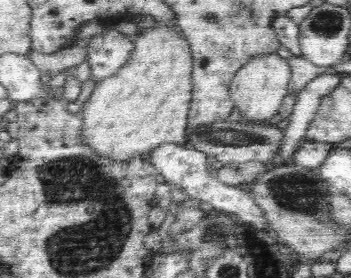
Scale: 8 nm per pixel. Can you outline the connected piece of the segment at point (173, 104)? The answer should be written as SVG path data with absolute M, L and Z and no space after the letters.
M156 24L155 28L143 30L138 38L132 40L135 44L132 56L113 75L95 84L92 95L86 100L79 114L82 118L80 141L100 157L121 162L149 154L151 149L156 149L160 144L187 145L185 130L193 89L191 79L193 58L190 44L182 35L182 30L175 25Z

